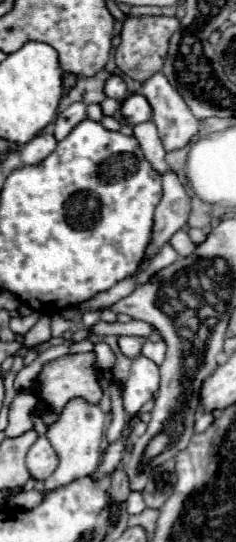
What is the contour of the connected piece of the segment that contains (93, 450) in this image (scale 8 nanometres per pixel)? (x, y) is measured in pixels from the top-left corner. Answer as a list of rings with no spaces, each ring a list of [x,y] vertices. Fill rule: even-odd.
[[[74,397],[64,405],[58,419],[52,425],[48,425],[48,429],[46,429],[46,437],[52,443],[52,447],[56,449],[56,453],[60,457],[60,465],[46,479],[44,491],[52,491],[60,485],[72,483],[94,471],[94,465],[98,465],[98,461],[100,461],[102,431],[104,431],[104,413],[98,405],[90,405],[90,401],[86,401],[84,397]]]

